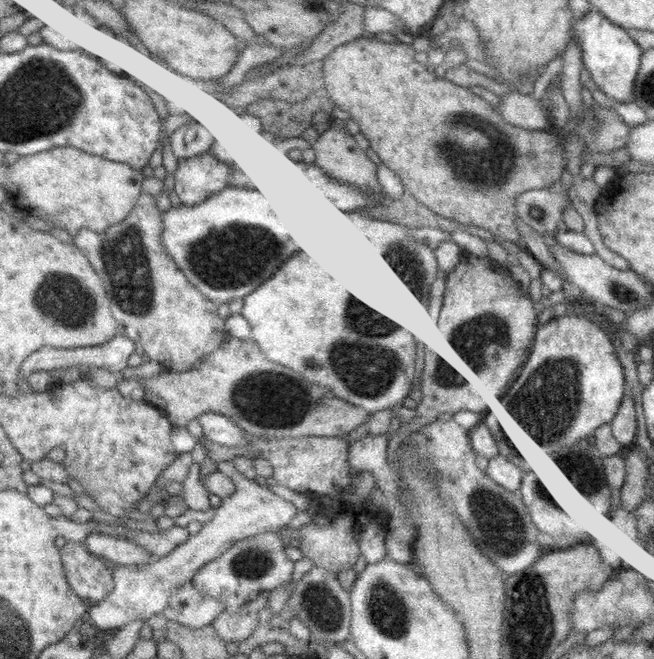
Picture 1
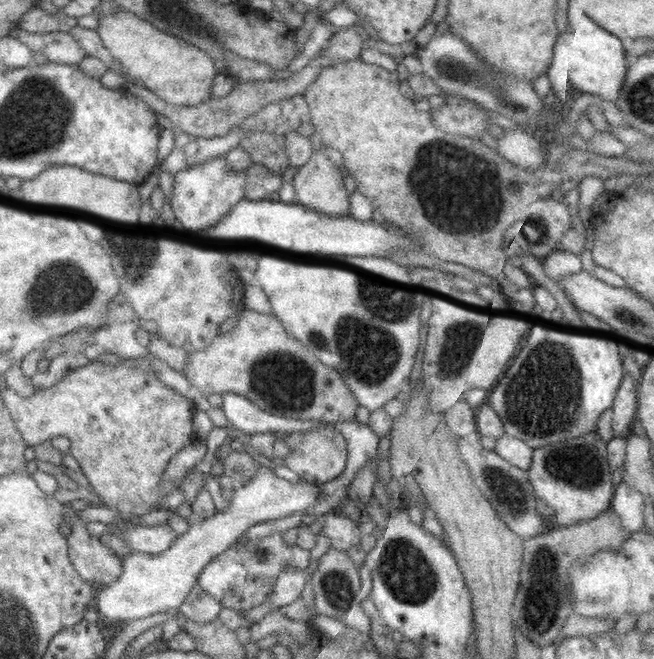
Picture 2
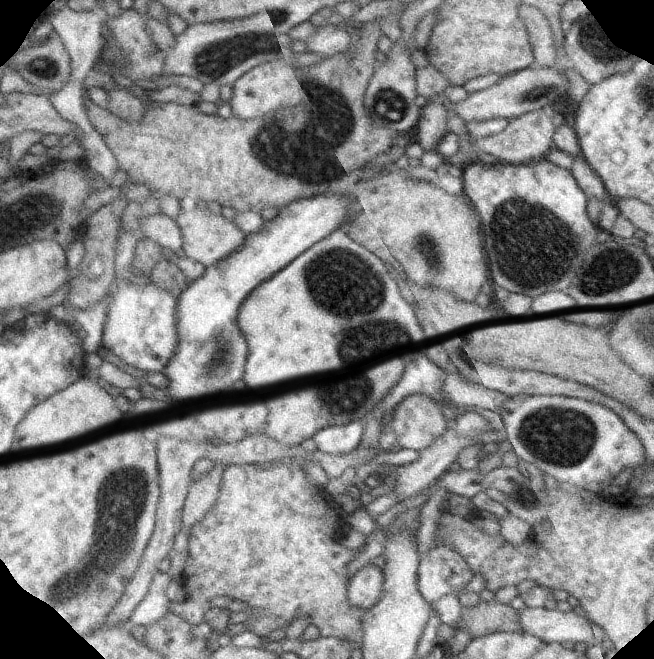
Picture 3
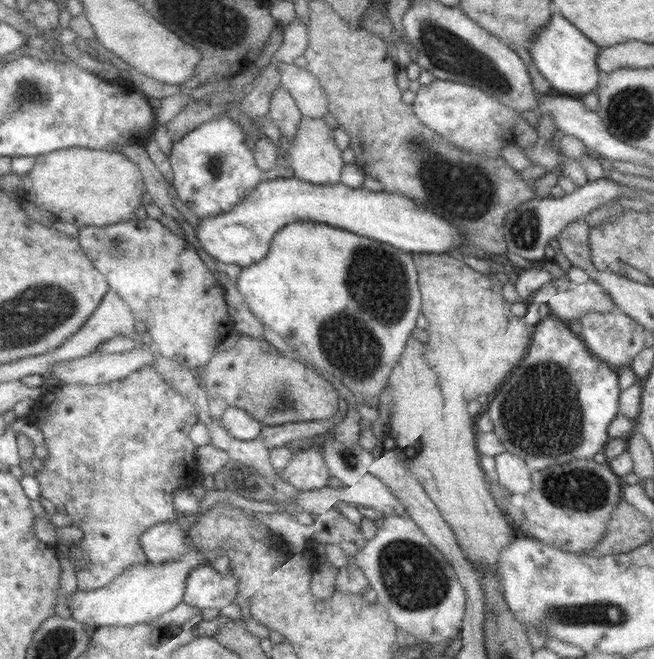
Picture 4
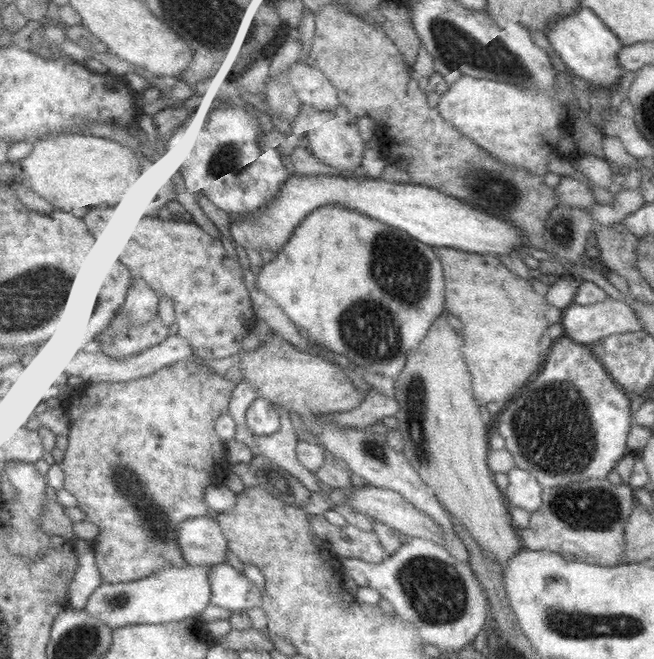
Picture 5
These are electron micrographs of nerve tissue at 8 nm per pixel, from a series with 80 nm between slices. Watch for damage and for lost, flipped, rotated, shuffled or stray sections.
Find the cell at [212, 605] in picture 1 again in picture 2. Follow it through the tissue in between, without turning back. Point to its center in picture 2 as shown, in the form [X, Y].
[200, 607]

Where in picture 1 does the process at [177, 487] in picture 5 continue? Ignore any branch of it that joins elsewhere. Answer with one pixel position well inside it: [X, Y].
[116, 448]

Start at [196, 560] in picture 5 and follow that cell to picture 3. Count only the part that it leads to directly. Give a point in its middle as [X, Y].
[367, 586]

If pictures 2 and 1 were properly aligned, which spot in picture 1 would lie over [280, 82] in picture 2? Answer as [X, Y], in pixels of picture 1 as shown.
[293, 54]

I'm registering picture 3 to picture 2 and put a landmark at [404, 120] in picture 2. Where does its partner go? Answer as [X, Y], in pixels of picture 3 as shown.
[225, 130]

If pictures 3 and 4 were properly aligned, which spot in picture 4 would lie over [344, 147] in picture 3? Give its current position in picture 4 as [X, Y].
[464, 226]

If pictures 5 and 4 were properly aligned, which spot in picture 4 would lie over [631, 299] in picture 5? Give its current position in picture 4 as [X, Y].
[609, 280]

